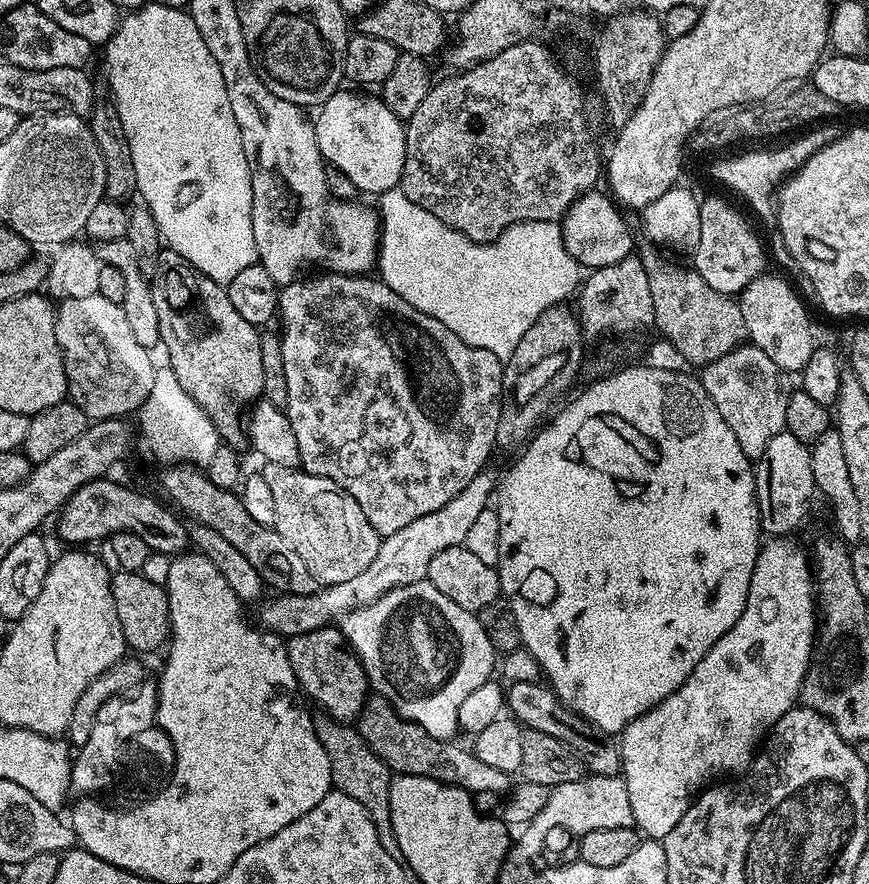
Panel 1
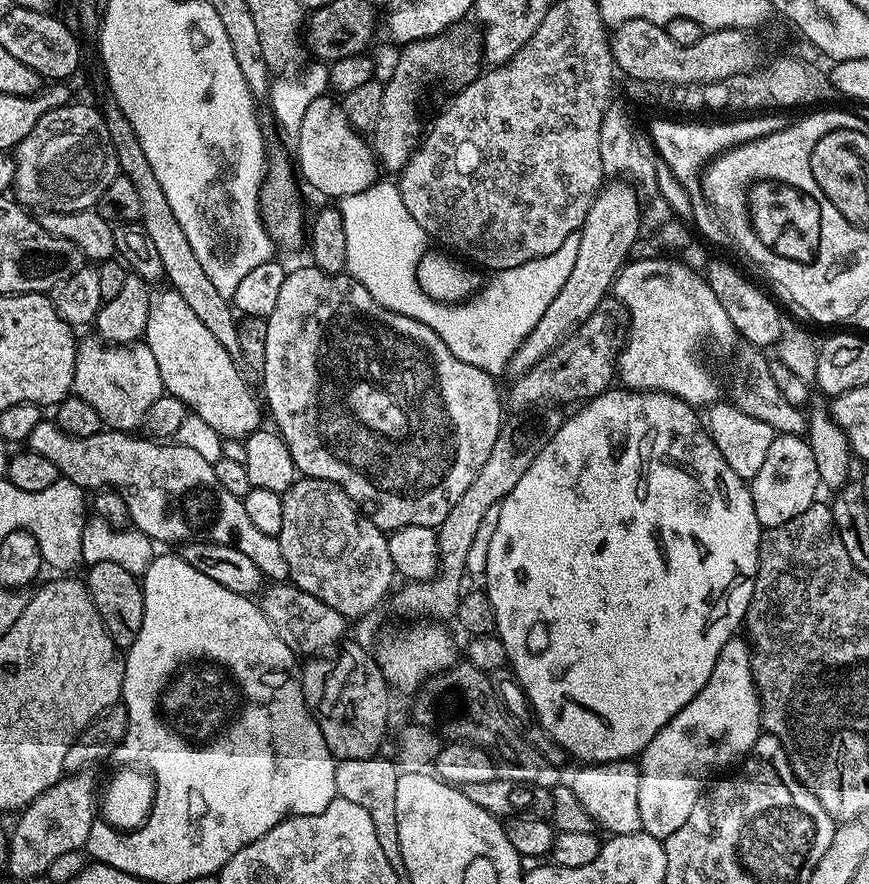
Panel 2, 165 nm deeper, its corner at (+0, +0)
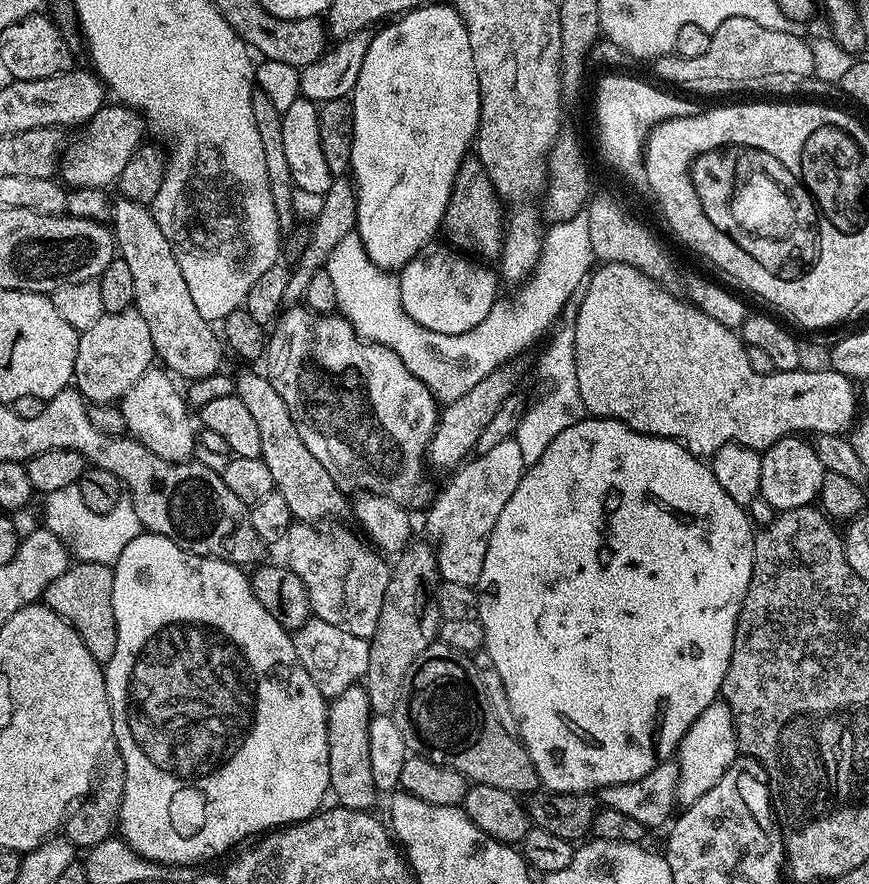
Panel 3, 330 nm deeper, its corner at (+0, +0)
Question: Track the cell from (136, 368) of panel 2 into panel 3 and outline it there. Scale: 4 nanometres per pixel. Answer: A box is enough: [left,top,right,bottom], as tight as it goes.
[118,366,198,464]

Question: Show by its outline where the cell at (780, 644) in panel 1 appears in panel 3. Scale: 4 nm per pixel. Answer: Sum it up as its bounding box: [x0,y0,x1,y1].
[674,702,738,806]

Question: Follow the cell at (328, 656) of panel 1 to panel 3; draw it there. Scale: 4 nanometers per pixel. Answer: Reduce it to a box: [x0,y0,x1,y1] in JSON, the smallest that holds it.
[328,686,378,812]

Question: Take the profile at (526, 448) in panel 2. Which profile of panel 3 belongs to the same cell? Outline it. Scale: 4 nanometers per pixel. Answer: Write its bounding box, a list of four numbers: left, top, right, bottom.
[362,543,442,716]

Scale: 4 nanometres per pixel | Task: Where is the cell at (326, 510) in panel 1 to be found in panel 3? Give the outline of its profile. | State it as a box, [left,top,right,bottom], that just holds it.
[286,523,390,638]

